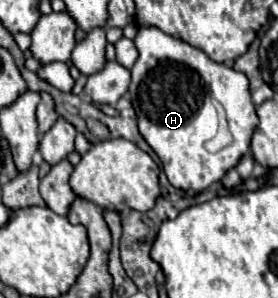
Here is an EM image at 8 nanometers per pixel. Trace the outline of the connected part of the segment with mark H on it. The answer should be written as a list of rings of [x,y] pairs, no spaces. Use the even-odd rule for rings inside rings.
[[[142,27],[134,43],[140,57],[132,67],[132,83],[144,83],[142,91],[138,87],[132,89],[132,107],[138,115],[140,135],[162,161],[164,173],[174,187],[198,193],[206,191],[250,151],[250,137],[258,125],[258,115],[250,97],[248,79],[244,73],[212,61],[204,51],[156,27]],[[210,99],[216,99],[224,107],[232,133],[232,143],[216,153],[204,147],[210,129],[206,127],[204,131],[196,125]]]

